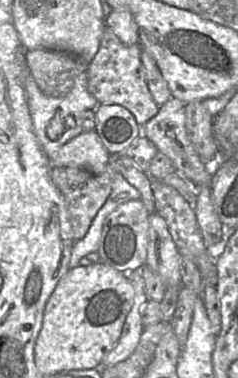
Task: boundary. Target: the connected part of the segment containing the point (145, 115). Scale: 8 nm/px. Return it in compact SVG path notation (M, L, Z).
M108 27L104 28L99 49L86 70L88 91L99 104L117 104L129 110L137 124L142 127L159 111L146 83L144 69L140 62L139 43L126 45Z

